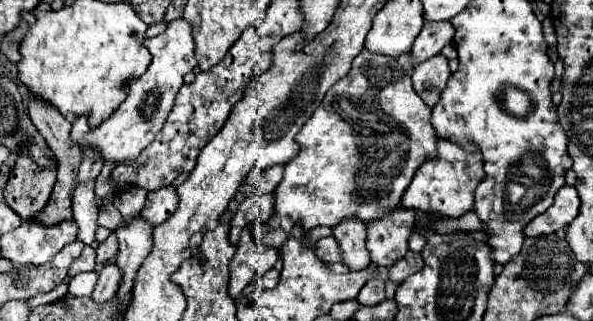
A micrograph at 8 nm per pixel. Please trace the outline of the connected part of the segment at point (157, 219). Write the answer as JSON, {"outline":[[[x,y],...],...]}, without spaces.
{"outline":[[[163,187],[161,191],[151,191],[147,195],[147,203],[141,211],[141,217],[149,225],[161,225],[175,209],[177,209],[177,193],[175,187]]]}

